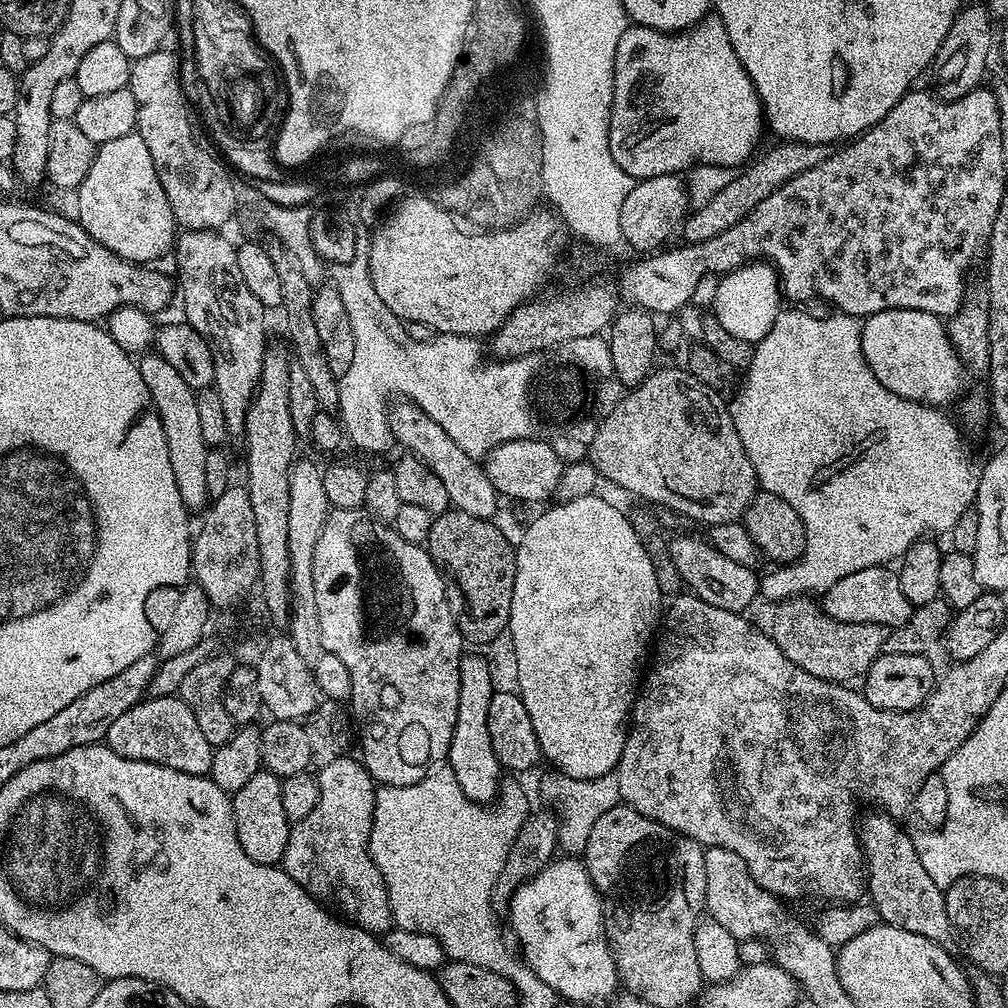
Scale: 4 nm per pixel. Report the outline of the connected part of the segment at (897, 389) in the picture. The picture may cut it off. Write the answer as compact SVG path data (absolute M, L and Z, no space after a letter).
M899 308L867 317L862 324L862 354L870 370L874 370L874 378L902 398L948 406L944 404L961 395L960 387L966 377L964 363L950 342L945 321L934 314Z

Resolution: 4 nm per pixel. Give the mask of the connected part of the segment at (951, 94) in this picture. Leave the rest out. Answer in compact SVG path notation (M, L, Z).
M965 3L954 18L942 46L938 50L935 61L930 69L936 75L935 95L942 100L957 100L981 87L984 67L988 64L988 47L992 44L993 17L989 13L987 3Z

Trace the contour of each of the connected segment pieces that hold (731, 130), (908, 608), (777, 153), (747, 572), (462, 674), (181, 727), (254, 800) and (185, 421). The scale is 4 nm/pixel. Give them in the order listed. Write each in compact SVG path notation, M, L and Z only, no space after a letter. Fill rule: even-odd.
M709 14L692 27L684 29L679 34L659 32L653 28L642 28L629 26L618 38L618 50L614 58L614 86L612 87L612 113L610 114L610 126L608 137L610 138L610 154L626 174L632 176L633 181L639 182L649 180L655 176L670 176L673 174L684 174L696 167L698 164L717 164L733 168L743 165L753 159L752 151L760 140L760 135L766 132L766 121L764 119L764 108L760 105L760 99L756 93L755 86L750 82L750 74L738 62L738 54L734 54L734 46L730 46L730 34L726 34L726 26L722 26L720 17Z
M877 566L846 574L822 596L822 607L826 615L838 622L855 624L881 624L886 629L902 626L912 617L913 604L900 589L900 578L891 567Z
M797 140L776 142L761 160L753 159L746 167L737 171L734 182L729 182L724 189L718 190L718 194L714 194L714 198L710 198L706 206L689 211L682 224L683 239L690 244L701 244L730 230L730 226L742 222L742 218L746 218L746 214L750 214L750 210L754 210L758 202L770 198L770 194L790 182L790 178L798 178L798 174L818 166L818 162L826 162L829 155L830 148L827 144L807 144Z
M676 536L668 540L671 561L681 575L683 587L691 595L718 606L718 610L730 610L741 614L747 613L748 607L758 600L760 582L757 573L746 566L738 566L726 554L717 550L711 542L700 536Z
M465 651L458 666L458 682L458 718L454 722L446 764L451 768L454 778L458 778L462 794L466 794L466 798L476 804L488 806L497 799L502 787L502 769L494 754L494 746L490 746L488 725L490 698L494 691L492 668L478 653Z
M179 695L140 699L112 723L106 743L119 756L170 766L170 770L182 770L182 774L195 776L208 776L214 751L214 746L198 727L194 714L190 714L190 706L186 706Z
M261 770L254 774L254 778L250 778L250 782L246 782L246 786L242 786L242 790L238 790L231 797L238 842L242 842L242 850L246 850L248 857L259 864L276 866L284 859L290 821L282 811L280 782L281 777Z
M149 352L149 356L139 357L140 373L146 390L150 390L156 413L160 415L162 434L166 434L166 450L170 450L170 466L174 469L174 482L178 482L178 494L182 494L182 502L189 510L203 509L210 500L205 483L205 463L210 447L202 438L197 393L186 386L186 378L182 378L159 352Z

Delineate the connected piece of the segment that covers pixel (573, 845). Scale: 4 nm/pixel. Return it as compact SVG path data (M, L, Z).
M548 770L540 780L540 796L549 804L545 804L549 809L558 813L560 825L556 842L563 851L565 848L568 851L565 853L568 854L583 854L598 818L602 818L606 810L621 803L618 778L615 774L602 778L570 778L565 772Z

